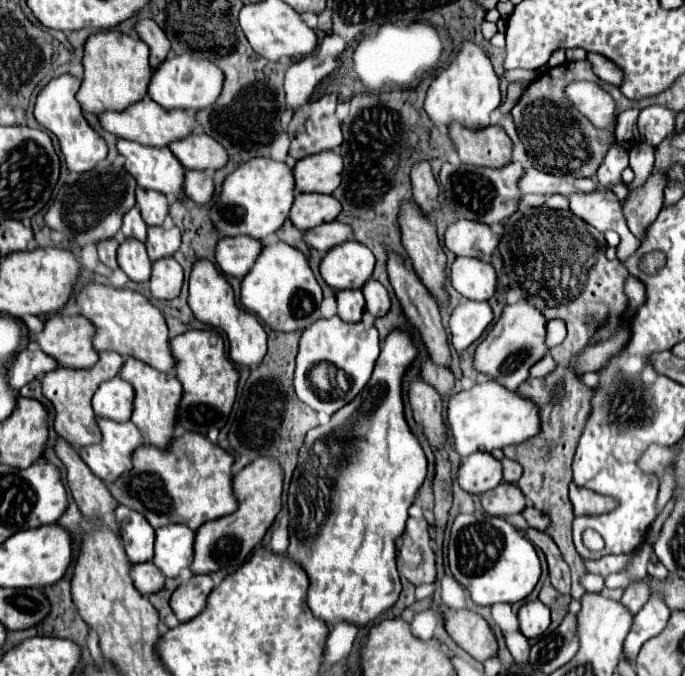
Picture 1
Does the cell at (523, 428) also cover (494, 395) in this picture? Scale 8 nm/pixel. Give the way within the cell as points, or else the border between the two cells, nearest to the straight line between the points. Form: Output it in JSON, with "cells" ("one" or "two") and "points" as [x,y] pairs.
{"cells":"one","points":[[514,420]]}

